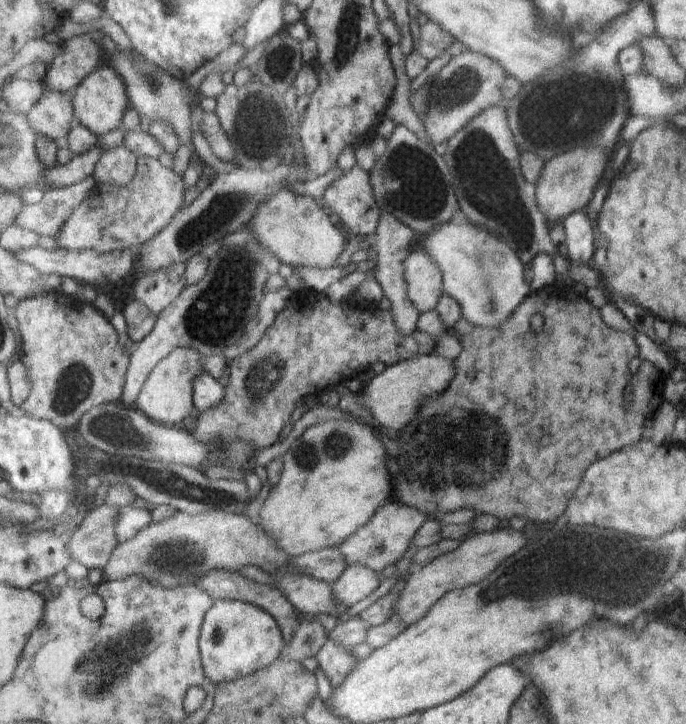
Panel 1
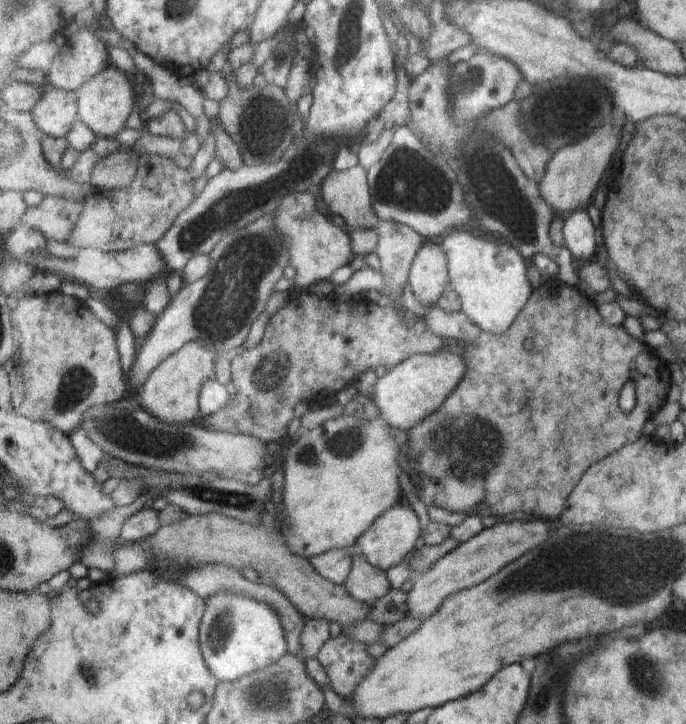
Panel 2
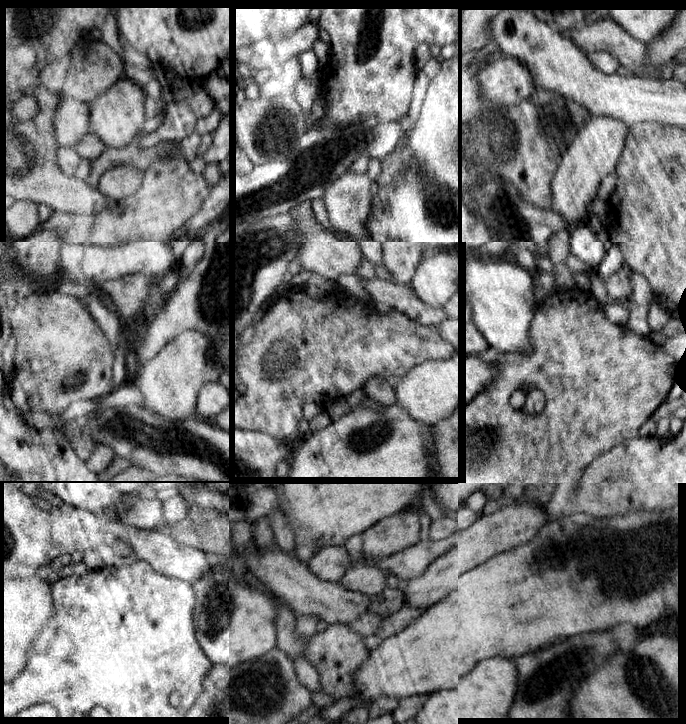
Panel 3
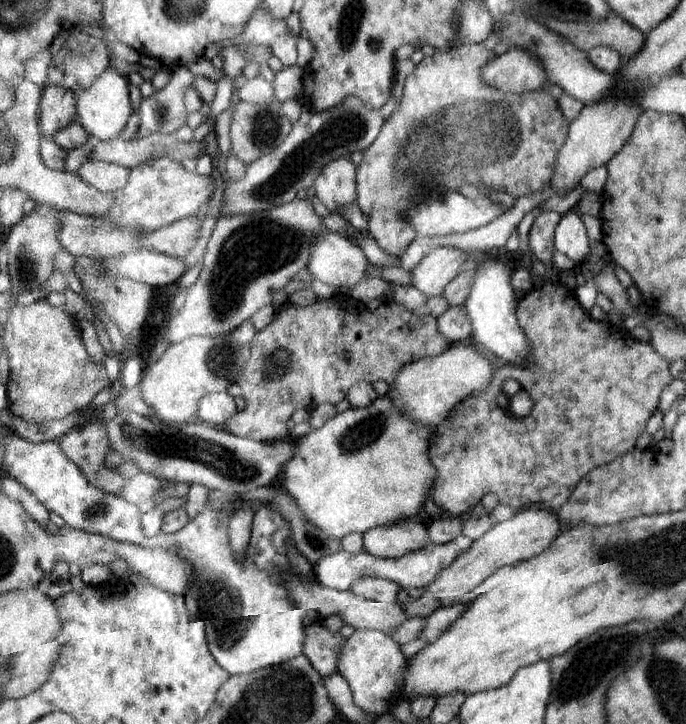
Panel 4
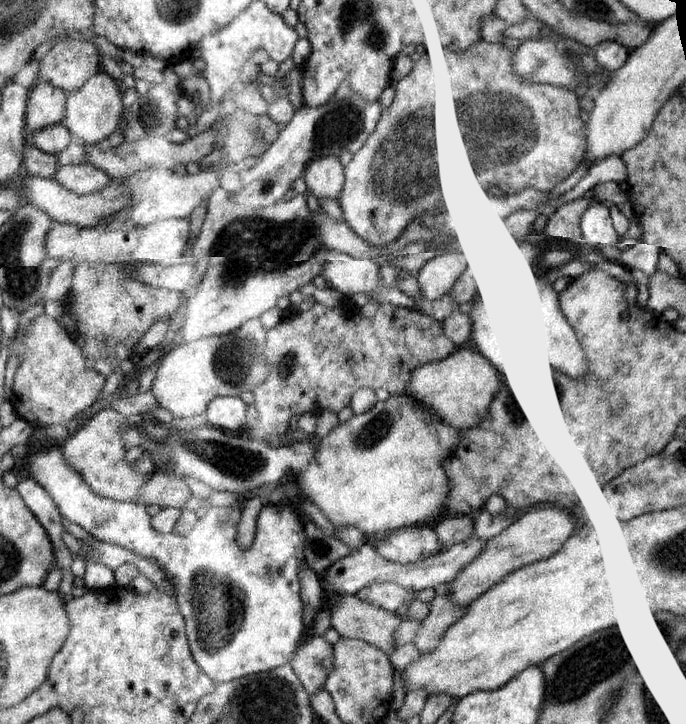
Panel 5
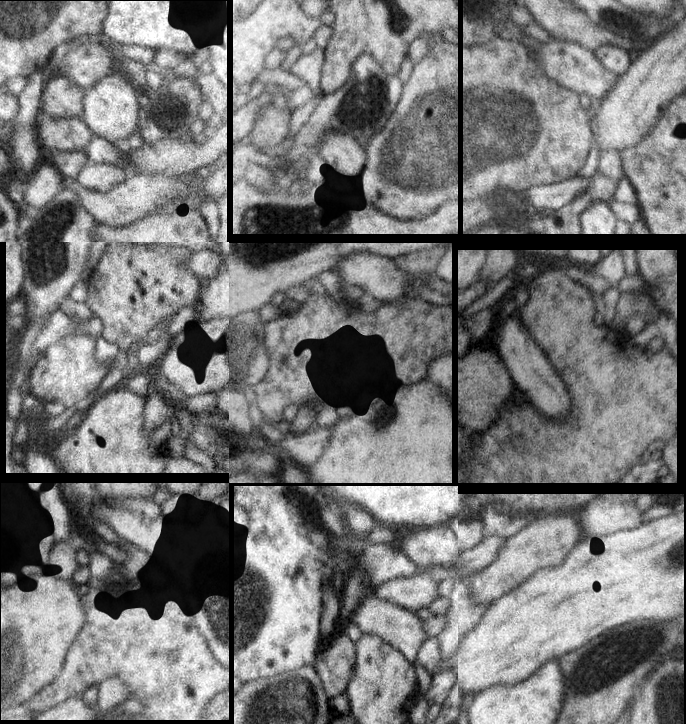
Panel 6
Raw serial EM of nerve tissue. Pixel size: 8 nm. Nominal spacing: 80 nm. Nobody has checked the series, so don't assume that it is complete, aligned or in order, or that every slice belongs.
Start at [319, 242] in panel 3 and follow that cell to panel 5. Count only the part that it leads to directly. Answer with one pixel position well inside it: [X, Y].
[348, 272]

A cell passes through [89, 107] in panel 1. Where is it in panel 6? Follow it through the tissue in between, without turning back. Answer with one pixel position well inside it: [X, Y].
[111, 108]

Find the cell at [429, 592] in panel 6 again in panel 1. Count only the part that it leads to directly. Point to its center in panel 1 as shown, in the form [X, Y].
[358, 583]

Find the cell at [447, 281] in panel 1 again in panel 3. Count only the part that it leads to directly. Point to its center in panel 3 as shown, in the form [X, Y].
[504, 313]

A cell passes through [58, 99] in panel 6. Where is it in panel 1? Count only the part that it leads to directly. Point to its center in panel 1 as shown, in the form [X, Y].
[53, 116]

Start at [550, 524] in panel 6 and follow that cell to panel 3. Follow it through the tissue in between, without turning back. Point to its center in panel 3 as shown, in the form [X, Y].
[514, 525]

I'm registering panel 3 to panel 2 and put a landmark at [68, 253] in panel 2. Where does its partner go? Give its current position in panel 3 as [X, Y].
[70, 251]

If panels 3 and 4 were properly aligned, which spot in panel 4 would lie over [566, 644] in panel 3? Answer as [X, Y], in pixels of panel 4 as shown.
[585, 644]

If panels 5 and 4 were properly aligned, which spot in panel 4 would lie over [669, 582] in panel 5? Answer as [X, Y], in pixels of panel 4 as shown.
[655, 584]

